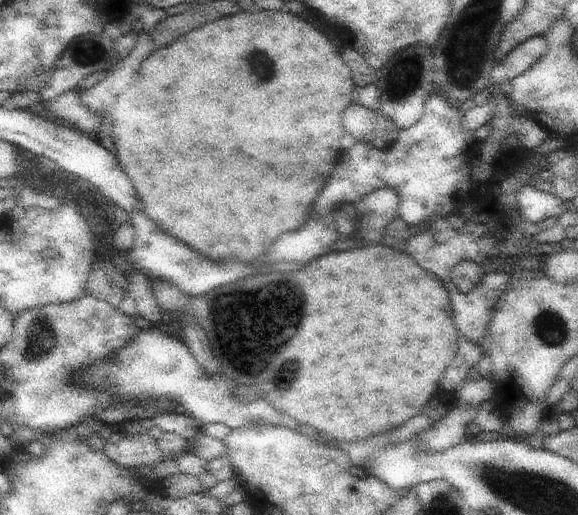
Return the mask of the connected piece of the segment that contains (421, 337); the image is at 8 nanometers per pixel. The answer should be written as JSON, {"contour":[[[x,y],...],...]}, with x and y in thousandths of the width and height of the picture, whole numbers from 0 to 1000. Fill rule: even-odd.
{"contour":[[[633,474],[618,478],[614,483],[600,485],[600,489],[585,489],[581,483],[573,485],[564,495],[555,495],[538,511],[507,520],[498,526],[469,524],[462,536],[458,532],[445,532],[434,540],[424,540],[417,548],[407,551],[393,551],[382,559],[367,559],[356,569],[334,575],[315,565],[304,551],[292,542],[285,544],[279,538],[258,538],[263,565],[284,606],[285,616],[294,619],[292,631],[308,643],[306,625],[327,608],[344,627],[344,633],[355,643],[372,695],[382,703],[386,722],[403,736],[410,750],[413,746],[445,748],[452,757],[455,771],[472,792],[484,802],[498,806],[505,814],[510,812],[517,823],[535,823],[545,831],[545,839],[559,839],[580,854],[616,856],[635,854],[637,850],[666,845],[668,841],[697,827],[701,819],[708,819],[715,808],[721,808],[732,800],[735,784],[751,771],[753,761],[760,753],[760,744],[770,726],[777,709],[789,693],[796,645],[785,619],[784,594],[777,583],[777,571],[770,563],[770,555],[763,551],[763,544],[732,524],[720,505],[715,505],[708,493],[696,491],[670,476]]]}

